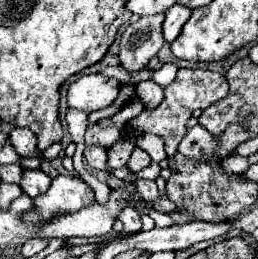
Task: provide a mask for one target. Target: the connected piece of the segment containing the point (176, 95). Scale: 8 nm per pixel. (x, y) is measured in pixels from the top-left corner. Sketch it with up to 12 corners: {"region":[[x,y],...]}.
{"region":[[180,68],[154,110],[128,120],[126,134],[164,138],[178,152],[196,108],[228,90],[218,72]]}

